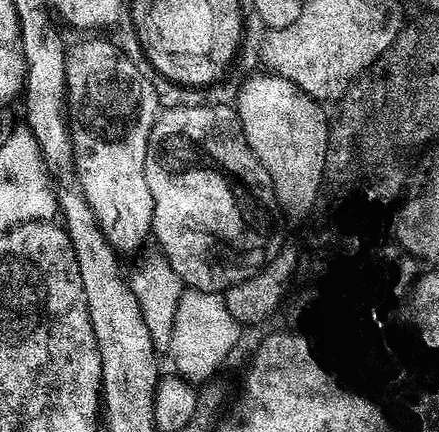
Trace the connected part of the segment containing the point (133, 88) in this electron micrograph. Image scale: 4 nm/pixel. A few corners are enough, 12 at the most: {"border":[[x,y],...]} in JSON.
{"border":[[107,39],[64,58],[80,196],[117,254],[152,233],[161,106]]}

